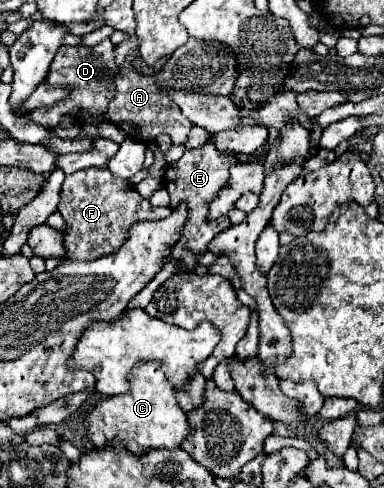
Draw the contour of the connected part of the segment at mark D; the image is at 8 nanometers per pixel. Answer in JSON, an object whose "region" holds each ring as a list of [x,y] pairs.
{"region":[[[105,38],[103,42],[99,42],[93,48],[61,46],[55,54],[47,80],[51,82],[51,86],[69,86],[69,90],[73,90],[73,94],[69,94],[69,98],[65,98],[65,102],[59,102],[57,106],[35,110],[33,114],[29,114],[29,118],[39,122],[47,130],[53,130],[65,114],[73,116],[73,118],[81,118],[81,120],[85,120],[89,116],[105,114],[107,104],[113,98],[113,78],[117,76],[117,70],[119,68],[113,60],[113,44],[109,38]]]}

